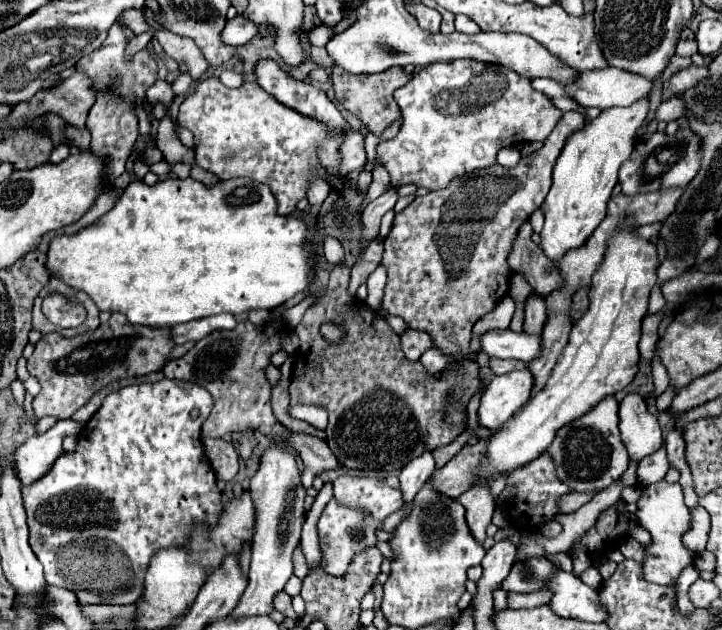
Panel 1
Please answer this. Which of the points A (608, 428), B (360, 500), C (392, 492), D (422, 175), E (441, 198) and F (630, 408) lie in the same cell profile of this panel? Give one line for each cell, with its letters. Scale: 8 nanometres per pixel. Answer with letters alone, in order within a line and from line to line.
A
B C
D
E
F

